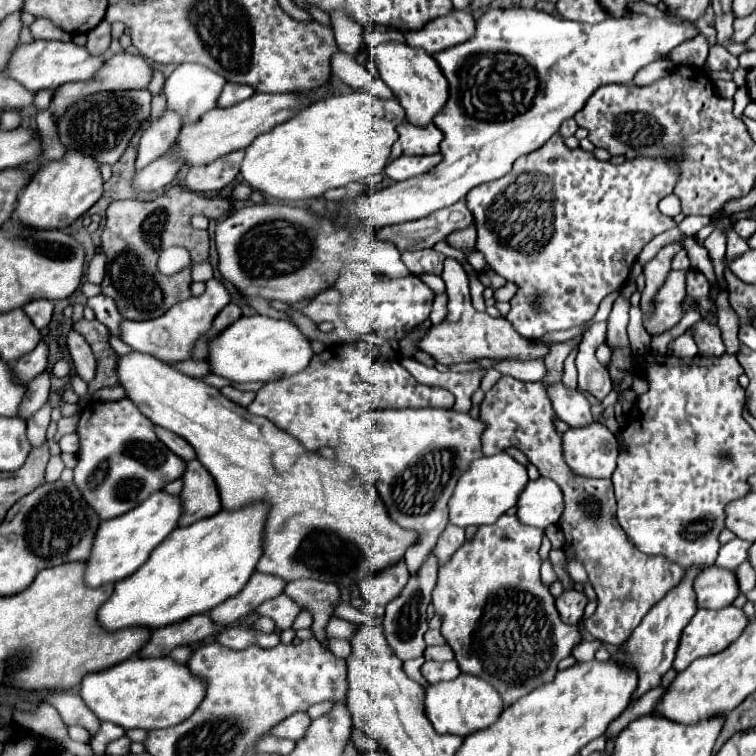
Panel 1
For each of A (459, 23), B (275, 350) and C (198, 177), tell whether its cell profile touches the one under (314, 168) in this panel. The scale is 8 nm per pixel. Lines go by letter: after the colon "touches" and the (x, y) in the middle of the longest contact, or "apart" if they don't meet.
A: apart
B: apart
C: touches (241, 161)

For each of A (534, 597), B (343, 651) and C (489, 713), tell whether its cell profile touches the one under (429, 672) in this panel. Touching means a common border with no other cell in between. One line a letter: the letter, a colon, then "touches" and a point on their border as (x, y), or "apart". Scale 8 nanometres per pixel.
A: touches (458, 665)
B: apart
C: touches (446, 680)

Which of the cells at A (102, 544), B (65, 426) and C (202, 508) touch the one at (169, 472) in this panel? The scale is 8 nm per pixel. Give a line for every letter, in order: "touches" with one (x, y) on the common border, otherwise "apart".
A: touches (133, 507)
B: touches (77, 423)
C: touches (184, 470)

